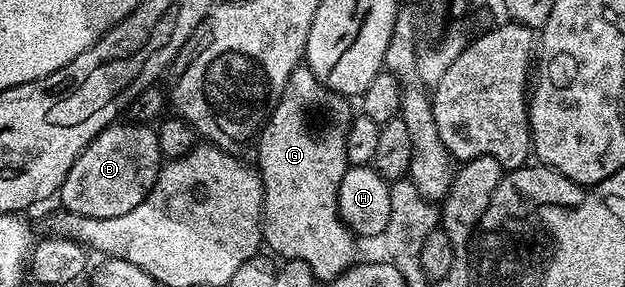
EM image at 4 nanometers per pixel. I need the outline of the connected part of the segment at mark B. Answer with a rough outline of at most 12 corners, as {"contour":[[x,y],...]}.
{"contour":[[114,122],[81,151],[60,207],[135,210],[163,167],[152,127]]}

